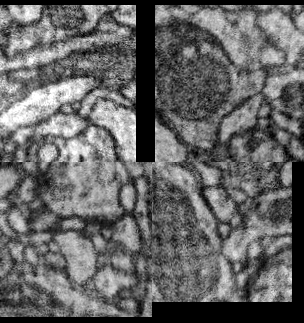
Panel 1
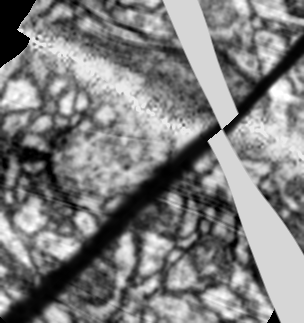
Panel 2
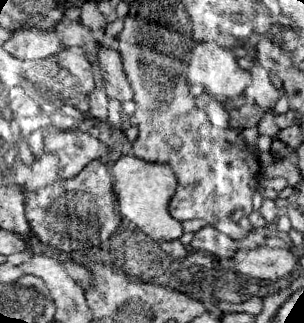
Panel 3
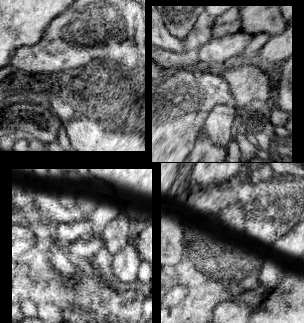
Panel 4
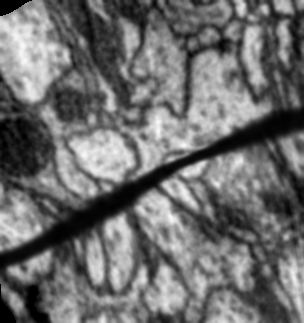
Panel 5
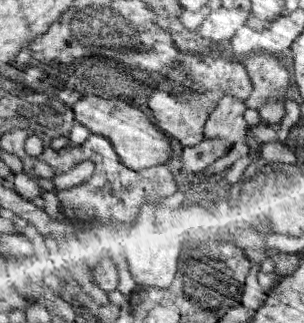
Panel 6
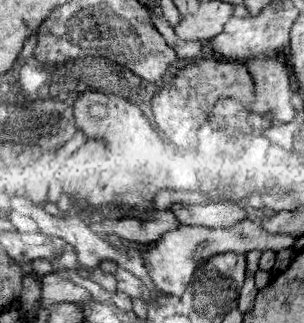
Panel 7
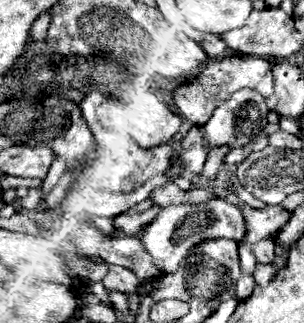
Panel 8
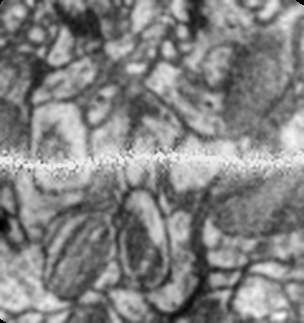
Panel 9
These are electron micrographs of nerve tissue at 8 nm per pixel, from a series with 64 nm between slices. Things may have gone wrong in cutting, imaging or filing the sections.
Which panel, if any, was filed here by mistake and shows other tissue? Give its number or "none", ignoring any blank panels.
5

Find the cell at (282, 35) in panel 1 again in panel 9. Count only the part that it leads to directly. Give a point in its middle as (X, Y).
(253, 298)

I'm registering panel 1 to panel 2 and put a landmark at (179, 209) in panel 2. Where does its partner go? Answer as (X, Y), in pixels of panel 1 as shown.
(195, 162)

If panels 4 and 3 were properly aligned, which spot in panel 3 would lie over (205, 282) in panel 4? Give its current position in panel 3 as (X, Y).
(191, 5)

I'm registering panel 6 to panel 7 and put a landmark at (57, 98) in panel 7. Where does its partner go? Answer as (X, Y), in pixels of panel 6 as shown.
(57, 93)

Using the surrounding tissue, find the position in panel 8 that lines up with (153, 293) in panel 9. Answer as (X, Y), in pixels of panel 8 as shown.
(267, 94)

